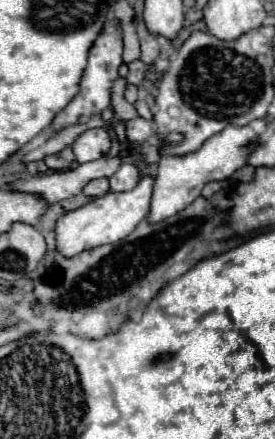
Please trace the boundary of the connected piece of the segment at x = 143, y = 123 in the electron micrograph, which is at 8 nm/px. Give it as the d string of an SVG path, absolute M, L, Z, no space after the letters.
M137 116L137 118L133 118L133 120L127 120L125 126L127 126L127 140L129 140L131 144L143 142L143 140L147 140L147 138L153 136L153 126L151 126L151 122L147 122L147 120L141 118L141 116Z

